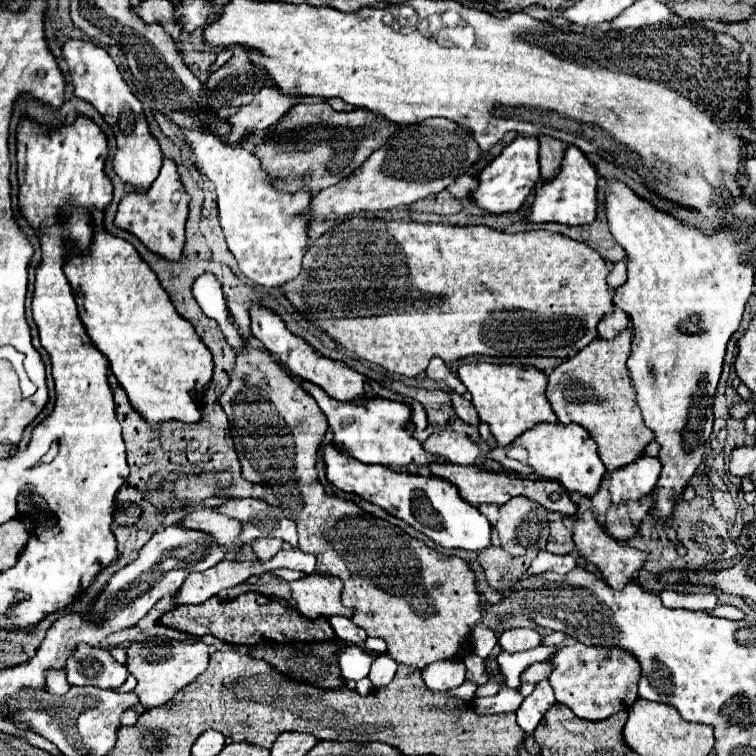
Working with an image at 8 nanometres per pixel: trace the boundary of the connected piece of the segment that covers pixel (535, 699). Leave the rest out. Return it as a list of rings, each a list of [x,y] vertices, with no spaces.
[[[543,680],[543,682],[539,682],[539,684],[535,686],[535,690],[531,692],[531,696],[527,696],[527,698],[523,700],[523,704],[519,706],[519,710],[517,710],[517,724],[519,724],[525,732],[529,732],[529,736],[527,736],[527,740],[525,740],[525,746],[527,746],[529,750],[533,750],[533,752],[539,752],[539,746],[535,744],[531,732],[535,730],[535,726],[539,724],[539,720],[543,718],[543,714],[545,714],[551,706],[553,706],[553,689],[549,686],[547,680]]]

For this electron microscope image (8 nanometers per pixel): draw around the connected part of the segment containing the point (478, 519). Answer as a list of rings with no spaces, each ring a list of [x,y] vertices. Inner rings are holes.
[[[321,444],[325,474],[327,480],[343,492],[355,492],[367,502],[377,504],[389,514],[405,520],[415,530],[429,536],[435,544],[445,548],[463,548],[463,550],[483,550],[487,548],[491,524],[489,520],[461,498],[455,484],[437,476],[419,476],[409,472],[395,472],[389,466],[365,466],[355,462],[349,454],[343,454],[335,444]]]

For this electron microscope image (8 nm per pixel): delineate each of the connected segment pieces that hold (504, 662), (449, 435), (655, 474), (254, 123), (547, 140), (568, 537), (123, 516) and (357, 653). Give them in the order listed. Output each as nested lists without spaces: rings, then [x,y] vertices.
[[[537,646],[537,648],[531,648],[531,650],[525,650],[525,652],[515,652],[515,654],[507,654],[505,650],[497,654],[497,664],[499,664],[499,670],[505,678],[505,684],[509,688],[520,687],[520,675],[527,666],[531,666],[533,662],[541,662],[541,660],[549,660],[551,654],[555,652],[557,648],[549,648],[549,646]]]
[[[435,432],[431,434],[425,442],[423,448],[431,454],[439,454],[443,456],[447,462],[453,464],[461,464],[461,466],[469,466],[475,464],[479,458],[479,444],[473,442],[467,434],[463,432]]]
[[[637,458],[631,462],[631,466],[623,466],[615,470],[609,478],[609,490],[611,490],[611,504],[627,504],[637,502],[651,494],[661,474],[661,462],[659,458]]]
[[[267,86],[259,90],[251,104],[241,106],[241,110],[235,116],[229,116],[229,122],[233,126],[231,134],[225,144],[239,144],[241,136],[251,130],[265,130],[273,124],[277,124],[281,118],[287,116],[287,112],[297,104],[299,96],[283,94],[277,86]]]
[[[539,136],[539,164],[541,164],[541,180],[551,178],[555,170],[559,168],[559,162],[563,158],[565,142],[555,140],[551,136]]]
[[[555,520],[549,524],[551,526],[551,534],[547,540],[547,550],[553,554],[569,554],[575,548],[573,542],[573,534],[565,528],[563,520]]]
[[[125,502],[125,504],[115,512],[113,520],[115,520],[115,524],[119,524],[119,526],[133,526],[133,524],[139,520],[139,516],[141,516],[141,506],[137,506],[137,504],[133,504],[133,502]]]
[[[337,640],[337,662],[341,668],[341,676],[347,682],[351,682],[351,680],[355,682],[355,680],[361,680],[369,674],[373,654],[367,654],[361,646],[345,644],[345,642]]]

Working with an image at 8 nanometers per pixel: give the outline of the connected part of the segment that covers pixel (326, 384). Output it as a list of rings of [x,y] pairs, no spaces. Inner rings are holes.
[[[253,302],[249,308],[251,314],[251,332],[255,338],[259,338],[267,350],[279,354],[281,364],[285,364],[285,368],[295,374],[301,380],[309,380],[317,386],[321,386],[331,398],[339,400],[339,402],[349,402],[349,400],[357,400],[365,396],[365,386],[367,386],[367,378],[359,372],[355,372],[353,368],[349,368],[345,362],[339,360],[331,360],[327,356],[321,356],[319,352],[315,352],[315,348],[301,336],[293,334],[285,322],[281,320],[281,316],[269,308],[263,306],[261,302]]]

